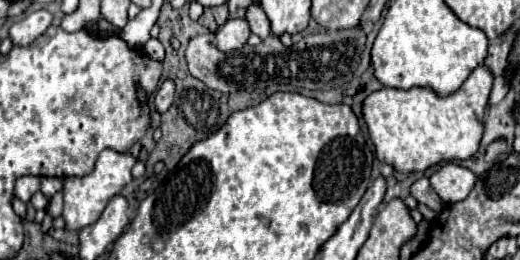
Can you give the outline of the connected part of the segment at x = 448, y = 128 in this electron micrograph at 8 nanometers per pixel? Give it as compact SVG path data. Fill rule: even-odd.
M476 67L464 85L448 95L438 97L432 89L394 89L382 87L370 93L362 103L362 117L368 125L376 157L396 171L424 171L440 161L468 159L476 153L482 139L482 119L494 77L488 67Z

